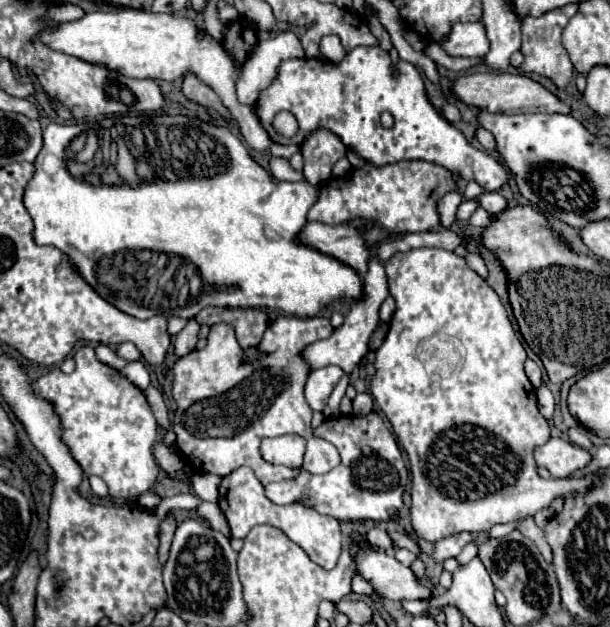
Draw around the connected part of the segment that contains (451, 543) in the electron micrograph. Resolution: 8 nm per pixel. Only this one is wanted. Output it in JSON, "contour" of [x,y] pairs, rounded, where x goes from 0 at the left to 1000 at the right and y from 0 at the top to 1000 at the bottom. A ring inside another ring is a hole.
{"contour":[[[748,850],[731,860],[721,860],[711,866],[711,895],[728,895],[734,888],[748,888],[764,866],[777,860],[774,850]]]}

